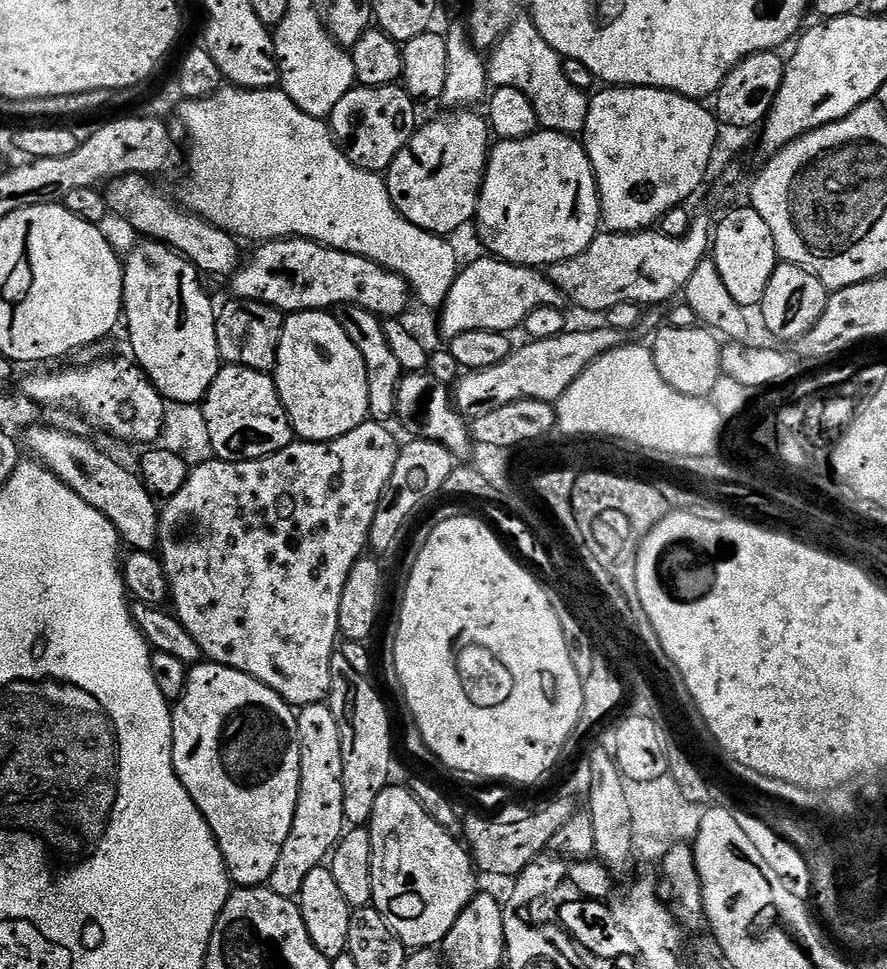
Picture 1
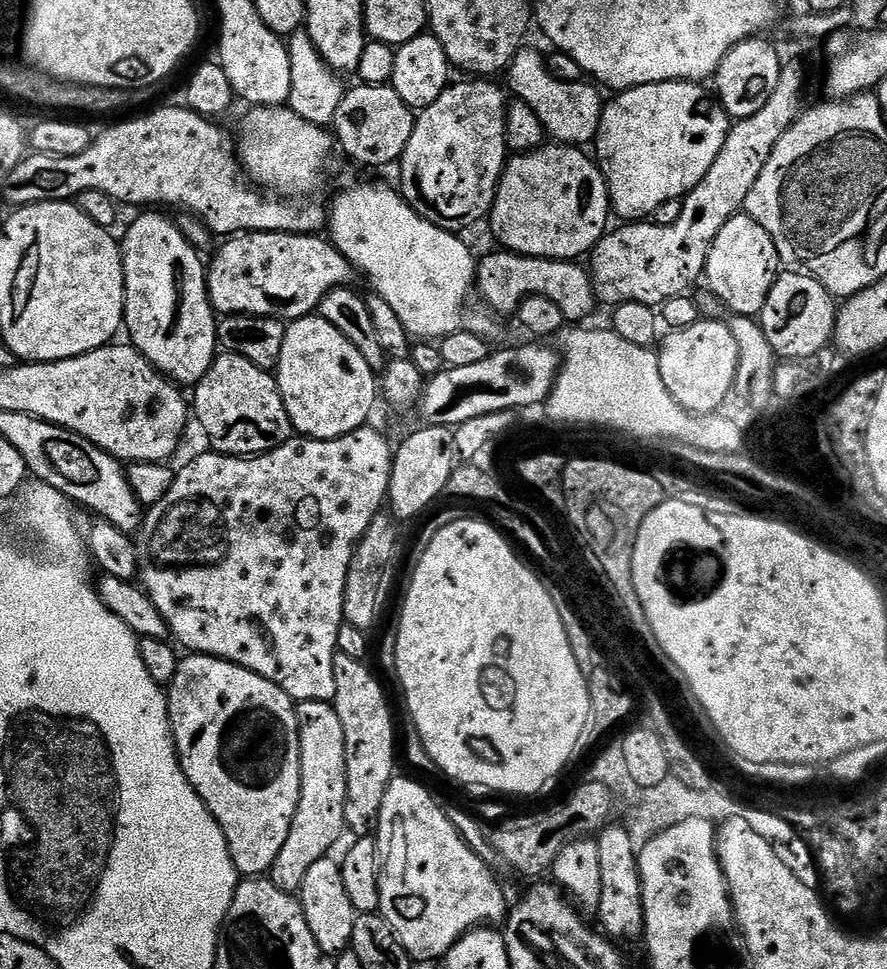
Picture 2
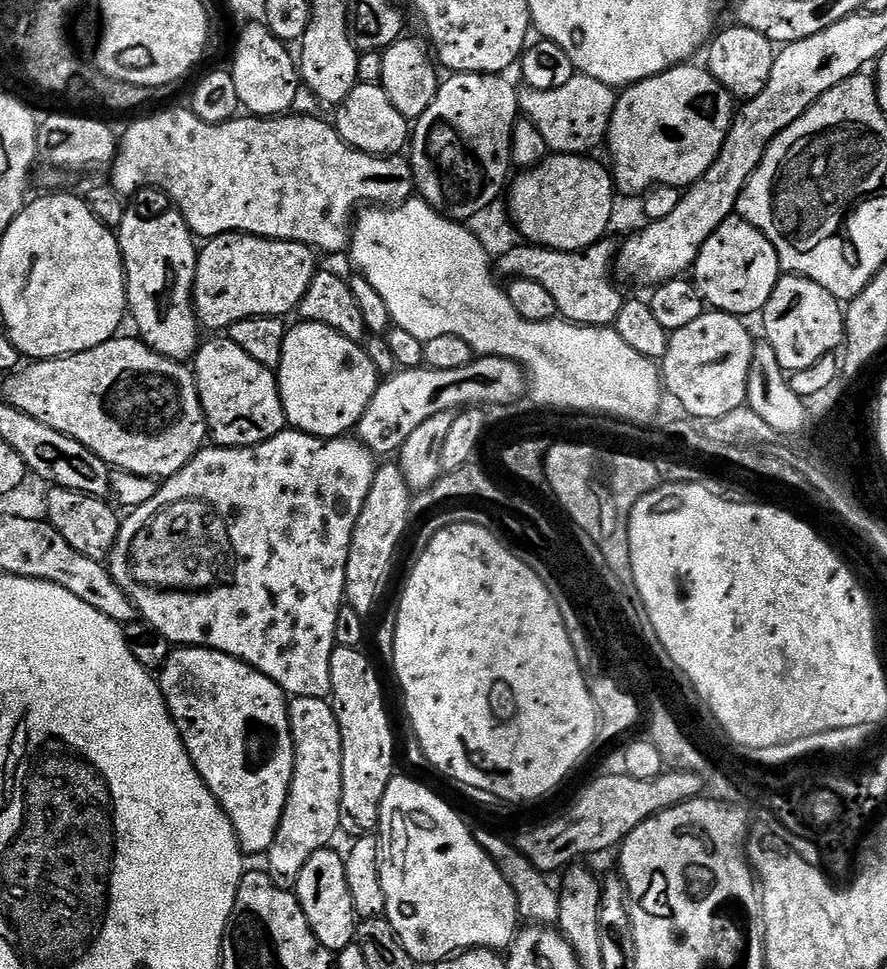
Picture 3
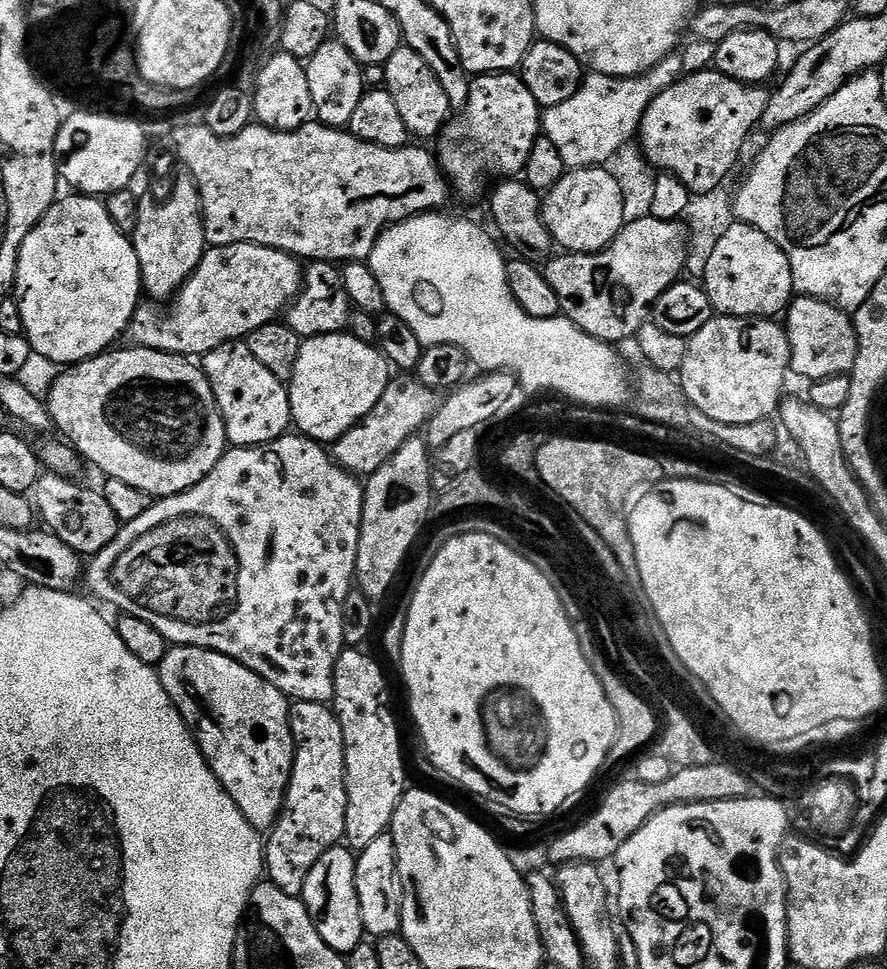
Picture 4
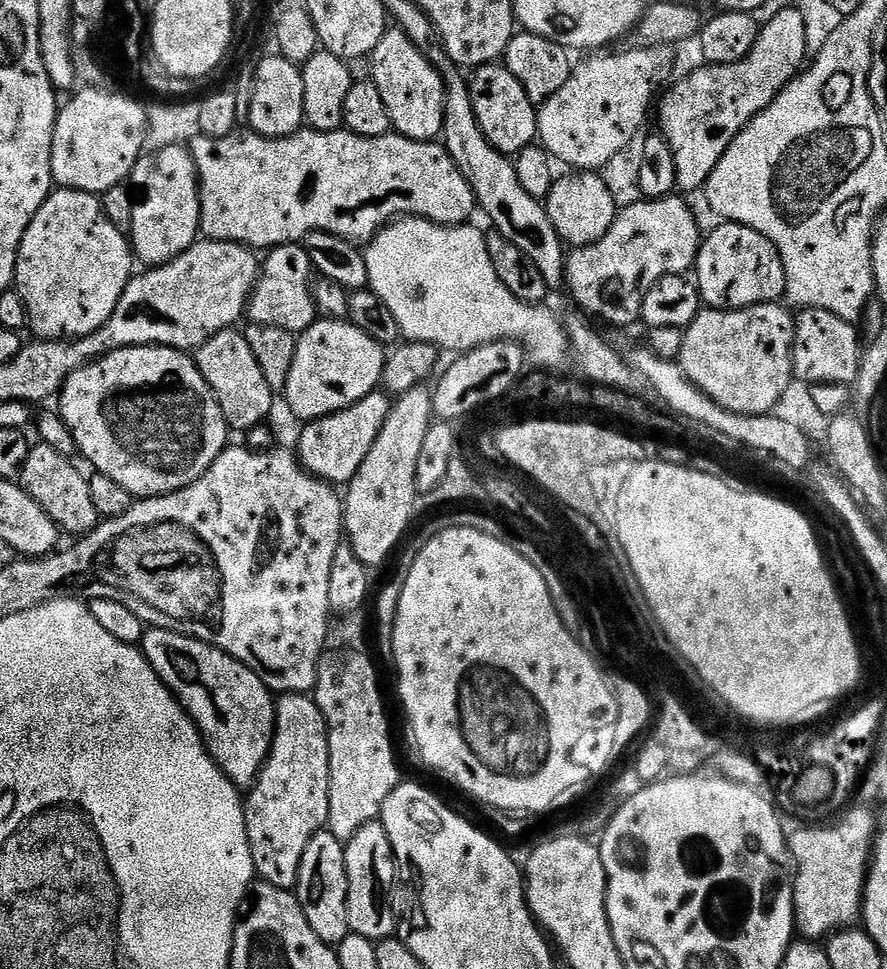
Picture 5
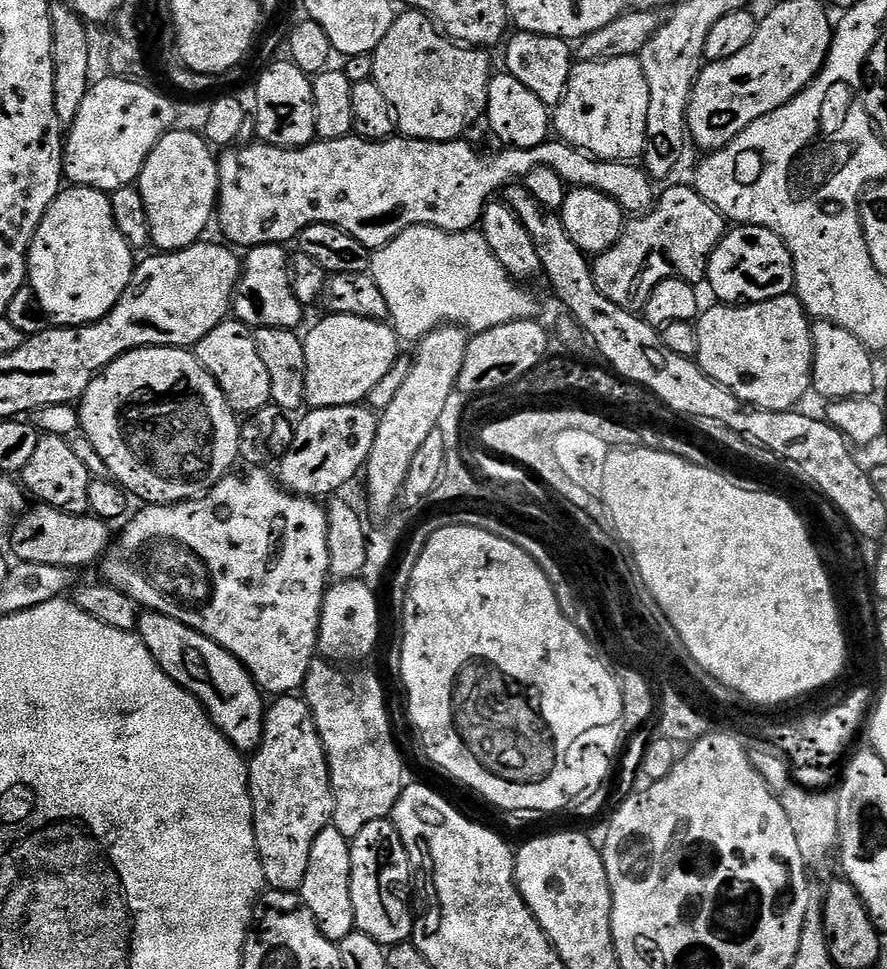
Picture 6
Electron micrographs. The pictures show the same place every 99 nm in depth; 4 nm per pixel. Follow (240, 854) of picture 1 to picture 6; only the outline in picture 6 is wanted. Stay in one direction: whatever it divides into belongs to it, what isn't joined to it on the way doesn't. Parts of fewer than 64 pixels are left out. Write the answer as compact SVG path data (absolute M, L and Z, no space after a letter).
M141 611L136 617L134 632L141 645L148 649L148 655L154 658L157 669L163 672L175 687L185 688L189 696L196 697L196 702L208 711L208 717L216 723L220 733L242 754L255 753L260 739L264 737L266 696L262 689L256 685L251 674L244 669L244 664L238 662L238 658L234 658L225 648L218 646L210 638L182 626L174 618L166 618L166 614Z

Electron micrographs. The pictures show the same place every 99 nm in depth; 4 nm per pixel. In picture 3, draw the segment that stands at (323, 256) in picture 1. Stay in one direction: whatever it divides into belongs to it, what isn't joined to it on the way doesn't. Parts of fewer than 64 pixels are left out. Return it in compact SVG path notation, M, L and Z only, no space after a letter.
M231 232L211 237L208 244L199 249L196 261L196 291L194 307L196 319L205 329L227 330L246 318L259 316L287 317L287 312L295 313L318 271L317 253L311 248L289 240L267 240L264 236L248 236L244 232Z

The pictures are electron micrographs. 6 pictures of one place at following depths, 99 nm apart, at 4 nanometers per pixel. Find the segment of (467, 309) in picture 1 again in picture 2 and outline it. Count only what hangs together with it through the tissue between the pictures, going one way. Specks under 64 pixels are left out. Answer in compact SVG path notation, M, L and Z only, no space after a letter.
M507 250L495 251L477 263L474 285L475 291L481 292L485 302L493 308L493 313L515 313L516 307L531 296L550 298L550 302L555 302L562 309L564 319L568 322L584 322L584 319L598 308L591 275L585 269L583 272L579 263L520 256L517 252Z

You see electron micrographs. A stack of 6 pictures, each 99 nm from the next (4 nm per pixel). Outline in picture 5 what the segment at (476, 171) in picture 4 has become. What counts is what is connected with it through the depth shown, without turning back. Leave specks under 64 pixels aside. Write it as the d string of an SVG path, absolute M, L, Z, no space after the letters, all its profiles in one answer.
M499 63L485 64L484 67L475 69L473 76L476 77L471 77L470 80L472 101L481 130L498 151L509 158L515 157L517 152L537 139L537 105L526 94L522 82L518 82L518 78L510 74L507 66Z

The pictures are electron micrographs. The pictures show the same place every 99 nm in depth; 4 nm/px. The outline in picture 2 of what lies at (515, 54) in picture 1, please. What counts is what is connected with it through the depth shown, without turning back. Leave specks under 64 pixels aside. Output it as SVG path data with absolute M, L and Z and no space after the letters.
M521 47L506 69L506 77L508 76L513 90L516 91L515 99L526 102L526 106L530 106L534 114L538 114L538 122L542 122L545 133L551 139L552 136L556 139L553 141L564 146L591 145L595 141L596 132L600 128L600 119L604 113L605 101L600 100L601 89L592 82L571 84L555 80L548 75L545 57L543 55L540 57L534 49L528 47Z

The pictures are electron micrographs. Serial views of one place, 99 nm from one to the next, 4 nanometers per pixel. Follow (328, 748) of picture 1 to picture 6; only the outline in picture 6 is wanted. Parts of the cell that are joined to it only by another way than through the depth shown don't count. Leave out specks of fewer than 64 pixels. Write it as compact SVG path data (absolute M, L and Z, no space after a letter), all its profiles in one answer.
M280 694L275 697L276 700L267 705L264 714L264 737L260 739L254 755L251 757L248 765L248 793L252 799L252 821L254 822L254 838L256 839L256 849L258 858L262 862L262 874L264 875L265 885L269 889L277 892L299 893L302 882L306 878L306 866L310 866L310 850L314 846L314 838L323 828L332 824L332 811L336 803L332 797L332 779L328 773L328 759L324 753L324 747L320 741L320 736L316 733L316 723L312 717L312 711L308 709L308 703L296 694Z

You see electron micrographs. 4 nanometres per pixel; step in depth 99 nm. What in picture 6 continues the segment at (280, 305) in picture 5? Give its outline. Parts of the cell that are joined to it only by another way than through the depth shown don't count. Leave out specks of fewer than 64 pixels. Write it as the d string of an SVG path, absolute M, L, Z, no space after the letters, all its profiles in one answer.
M263 244L249 248L243 253L240 275L236 278L236 289L232 294L231 315L255 330L258 328L299 329L306 308L300 304L292 289L290 256L278 244Z

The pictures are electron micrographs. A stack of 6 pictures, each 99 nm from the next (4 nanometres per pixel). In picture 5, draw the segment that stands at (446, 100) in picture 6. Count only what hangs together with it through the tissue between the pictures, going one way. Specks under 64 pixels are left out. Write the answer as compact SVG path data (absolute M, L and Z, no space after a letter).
M399 26L389 27L370 59L371 83L386 102L393 129L411 140L435 141L444 130L444 80L439 70Z

